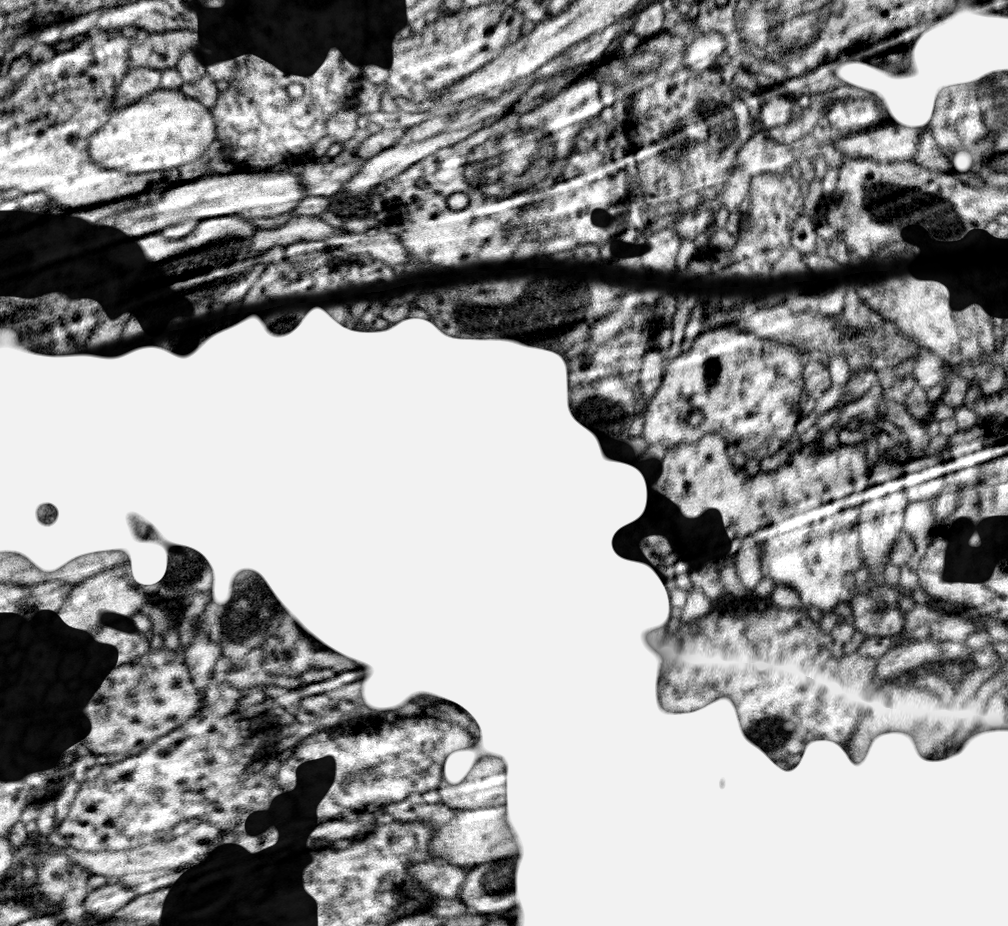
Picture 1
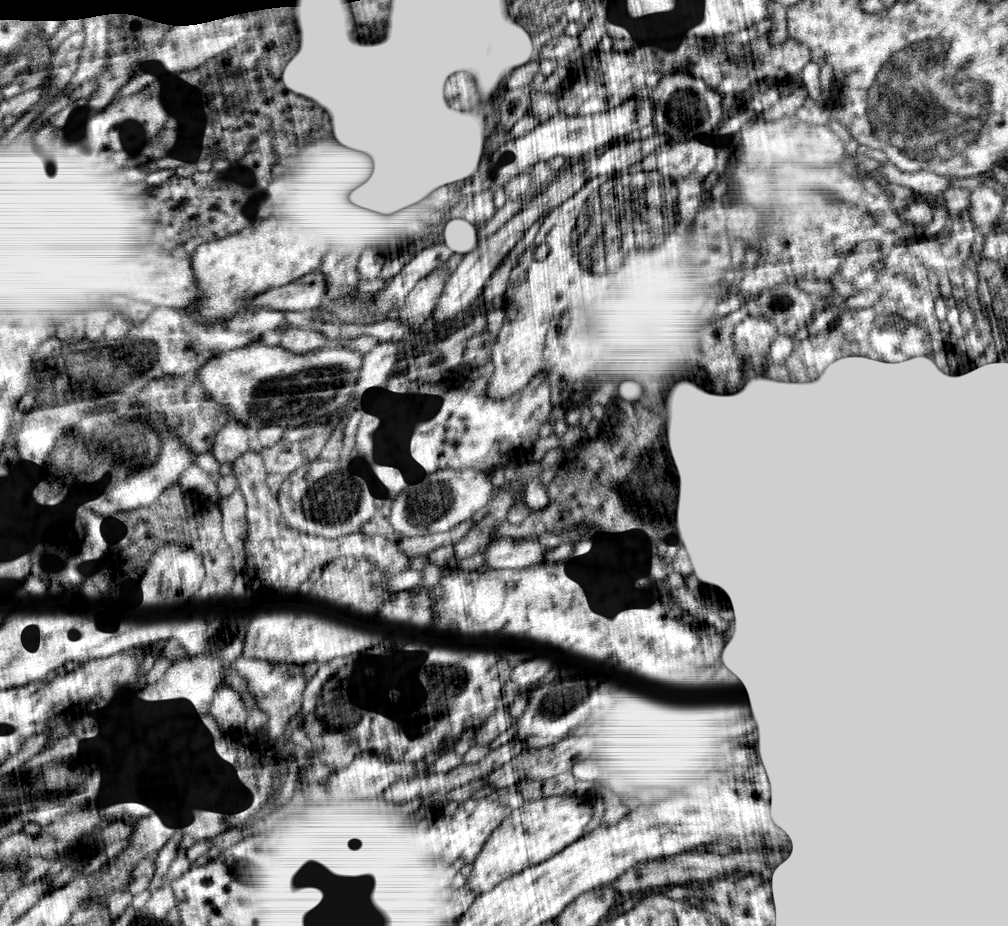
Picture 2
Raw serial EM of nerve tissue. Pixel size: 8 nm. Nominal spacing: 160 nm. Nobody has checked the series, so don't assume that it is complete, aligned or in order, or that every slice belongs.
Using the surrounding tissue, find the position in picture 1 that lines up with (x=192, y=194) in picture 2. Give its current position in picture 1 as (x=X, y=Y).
(x=74, y=76)

